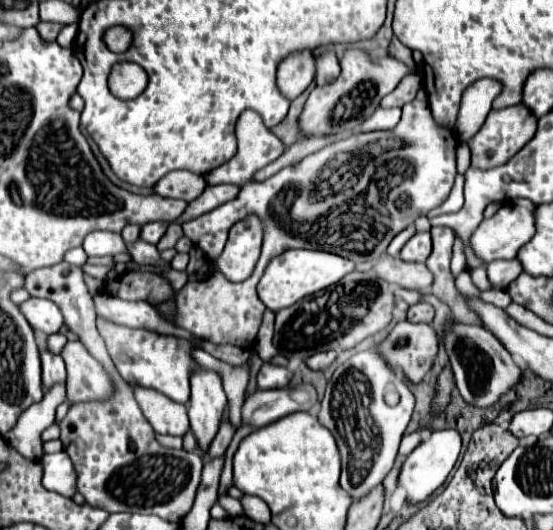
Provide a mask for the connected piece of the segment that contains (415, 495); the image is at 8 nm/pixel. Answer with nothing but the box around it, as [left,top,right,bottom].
[399,430,461,504]

